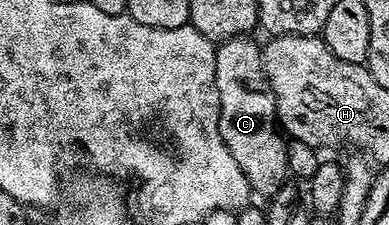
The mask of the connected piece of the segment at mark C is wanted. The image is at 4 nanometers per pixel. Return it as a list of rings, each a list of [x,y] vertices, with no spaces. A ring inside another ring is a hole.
[[[247,36],[222,41],[215,50],[219,133],[256,197],[270,198],[288,179],[287,146],[275,115],[275,95],[267,87],[260,45]]]

